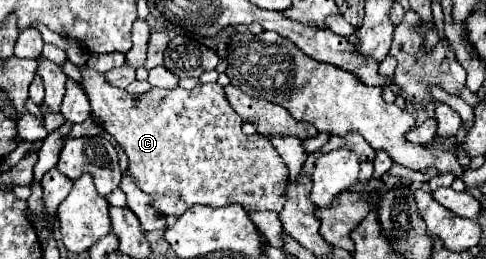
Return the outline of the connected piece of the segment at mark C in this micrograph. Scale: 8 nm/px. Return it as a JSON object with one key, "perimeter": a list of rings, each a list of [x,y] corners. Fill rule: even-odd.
{"perimeter":[[[87,64],[81,66],[81,76],[81,86],[89,98],[93,114],[101,120],[103,128],[123,146],[129,158],[129,176],[133,176],[139,188],[153,198],[153,206],[161,214],[181,216],[195,204],[213,208],[241,204],[249,214],[259,210],[279,212],[279,208],[283,208],[283,180],[287,180],[289,174],[285,162],[265,136],[247,136],[241,132],[241,118],[227,104],[223,88],[217,82],[199,84],[193,90],[151,88],[147,94],[133,96],[127,90],[109,84],[103,72],[97,72]]]}

